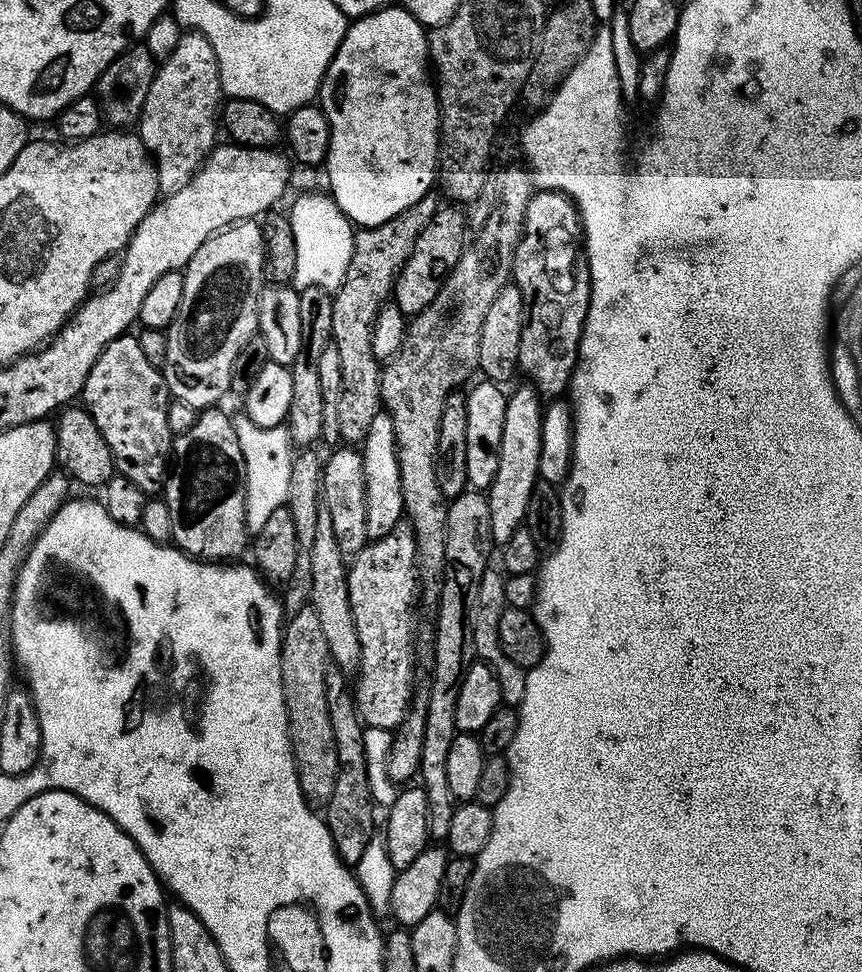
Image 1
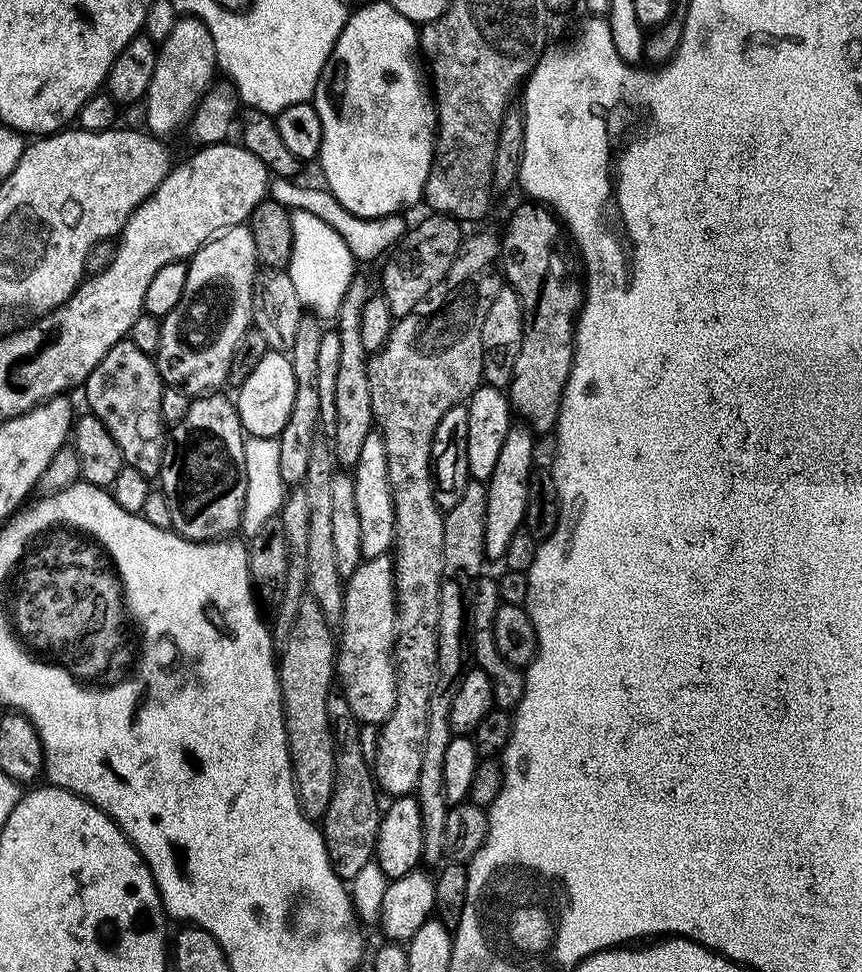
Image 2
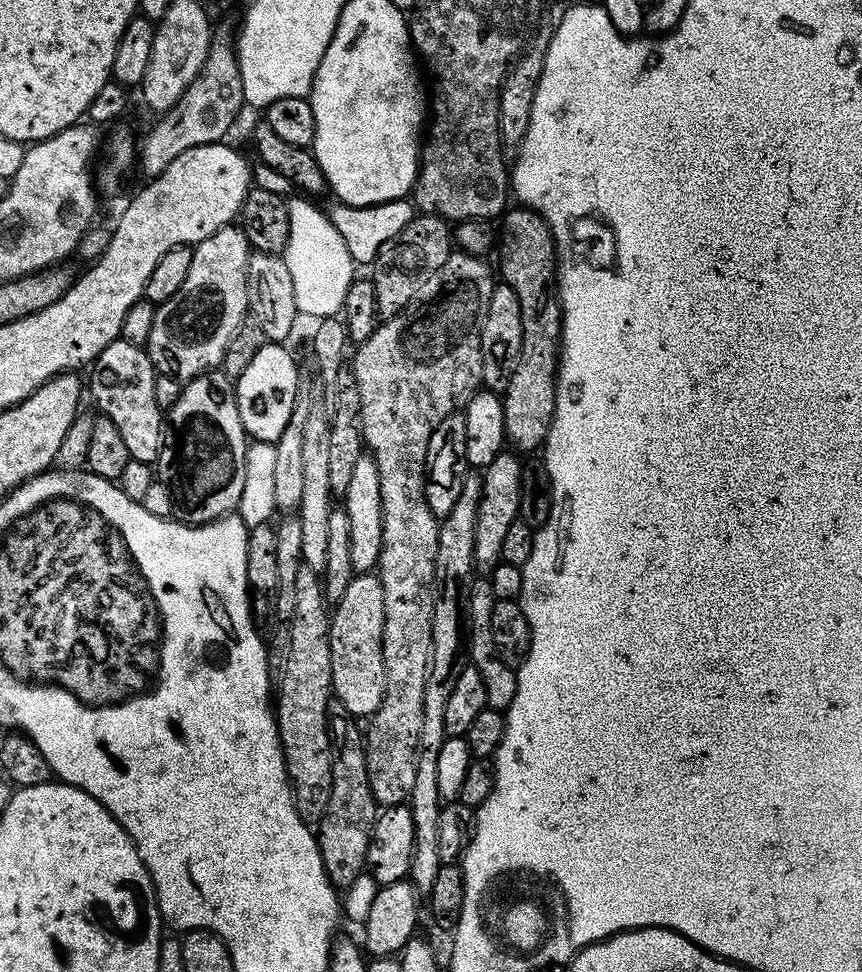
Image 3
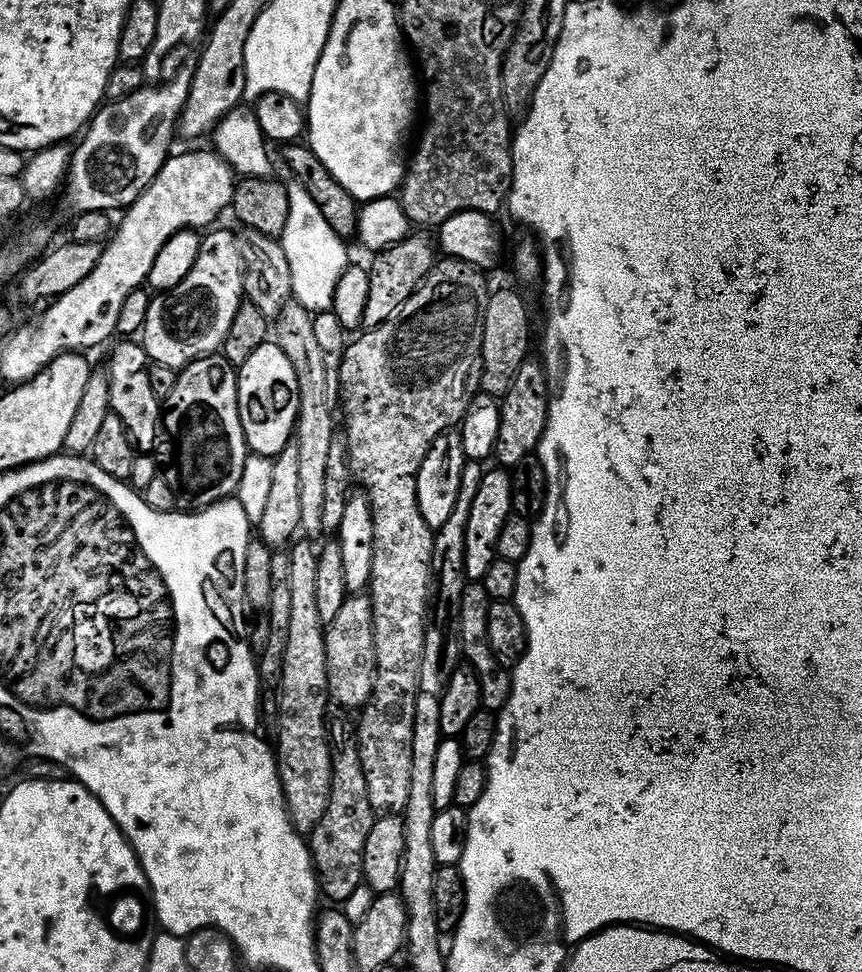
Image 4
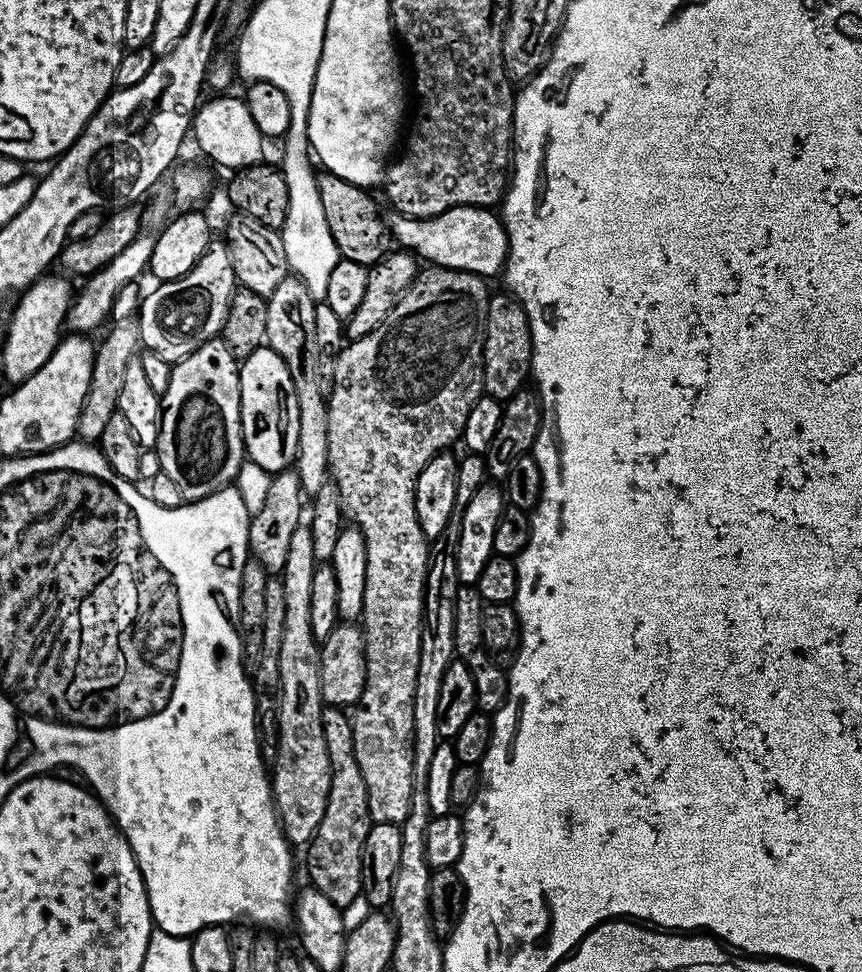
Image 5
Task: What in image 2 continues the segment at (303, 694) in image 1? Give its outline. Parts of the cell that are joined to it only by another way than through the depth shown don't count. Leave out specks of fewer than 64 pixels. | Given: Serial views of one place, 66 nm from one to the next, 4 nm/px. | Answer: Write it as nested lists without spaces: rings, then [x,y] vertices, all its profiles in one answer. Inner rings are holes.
[[[305,598],[298,606],[298,618],[294,618],[294,626],[279,653],[278,675],[280,700],[284,704],[284,729],[288,735],[288,757],[292,760],[292,780],[296,784],[296,797],[306,819],[313,822],[323,821],[326,806],[330,806],[330,794],[334,794],[334,746],[336,744],[332,740],[332,730],[328,726],[326,702],[334,688],[337,651],[338,644],[334,639],[334,628],[329,624],[326,614],[322,614],[322,606],[318,606],[318,602],[314,599]]]

